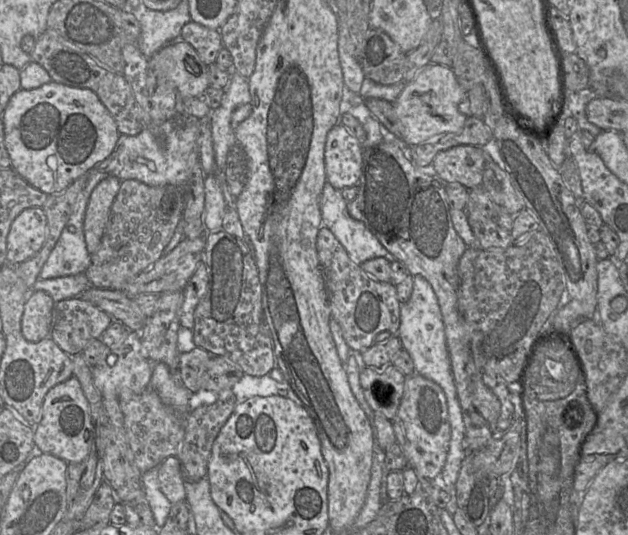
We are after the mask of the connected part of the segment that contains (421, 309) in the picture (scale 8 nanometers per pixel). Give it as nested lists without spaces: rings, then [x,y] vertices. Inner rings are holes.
[[[414,276],[412,295],[407,303],[401,304],[400,326],[396,336],[401,342],[401,349],[407,351],[411,356],[414,362],[415,373],[438,384],[446,397],[451,435],[447,459],[438,480],[439,485],[452,495],[465,456],[462,447],[462,440],[464,438],[463,412],[458,401],[451,371],[444,322],[438,299],[430,283],[422,276]]]

